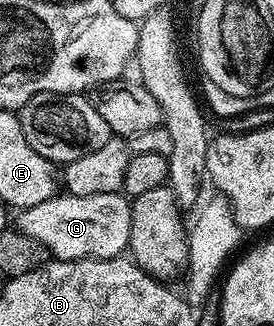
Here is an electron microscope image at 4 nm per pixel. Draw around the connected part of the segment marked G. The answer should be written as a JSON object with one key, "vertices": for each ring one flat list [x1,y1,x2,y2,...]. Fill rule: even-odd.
{"vertices":[[59,194,40,206,23,208,17,213,17,231,36,238,55,260,110,260,122,256,130,247,131,201,125,195,88,194,72,196]]}

